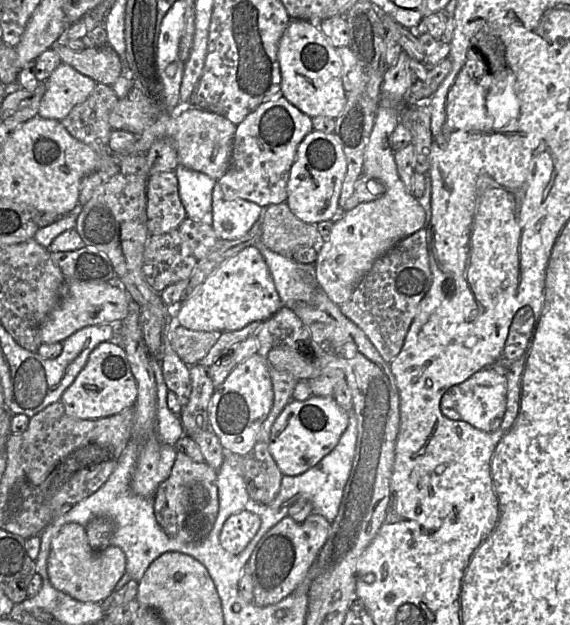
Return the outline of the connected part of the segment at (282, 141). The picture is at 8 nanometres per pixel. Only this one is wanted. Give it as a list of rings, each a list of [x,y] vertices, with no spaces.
[[[282,95],[260,104],[237,125],[229,168],[217,181],[225,199],[244,199],[261,207],[286,202],[287,184],[297,147],[312,130],[311,117]]]

